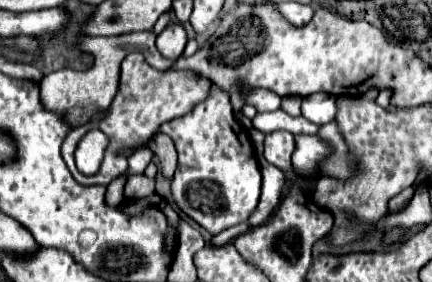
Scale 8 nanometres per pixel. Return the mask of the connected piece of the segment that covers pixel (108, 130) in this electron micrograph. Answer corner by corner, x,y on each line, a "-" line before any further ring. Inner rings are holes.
130,53
124,57
122,61
122,67
120,67
120,85
118,85
118,93
116,97
112,99
112,105
106,113
106,117
102,121
94,121
94,123
88,123
84,127
78,127
78,129
72,129
64,143
62,143
62,157
72,173
72,177
76,181
80,181
82,185
108,185
112,179
116,177
122,177
126,175
126,183
124,183
124,199
142,199
142,197
148,197
150,193
154,193
154,179
148,179
146,175
128,175
128,161
126,157
118,155
120,149
124,147
132,147
132,145
138,145
138,143
144,143
148,137
152,137
158,127
164,123
164,121
172,121
176,117
182,117
186,113
190,113
198,103
206,101
208,95
210,95
210,89
212,89
212,83
202,77
200,73
196,71
176,71
176,69
170,69
170,71
156,71
152,69
142,53
-
92,129
100,129
104,131
104,135
108,135
108,147
106,147
106,153
104,153
104,159
102,159
102,165
98,169
96,175
82,175
76,165
74,165
74,151
76,151
76,145
78,141

